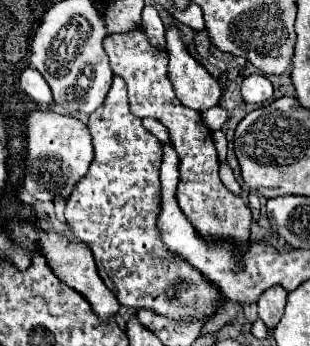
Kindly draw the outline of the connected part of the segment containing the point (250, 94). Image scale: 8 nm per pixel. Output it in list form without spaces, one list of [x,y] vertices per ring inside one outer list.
[[[251,74],[243,80],[241,84],[241,96],[245,102],[249,104],[263,104],[267,100],[271,100],[273,96],[273,86],[267,80],[267,76],[261,74]]]

